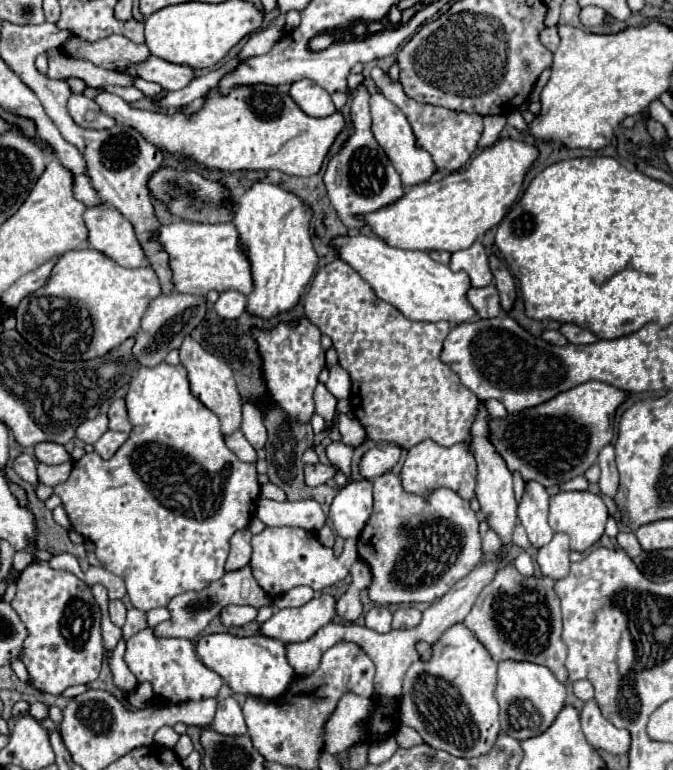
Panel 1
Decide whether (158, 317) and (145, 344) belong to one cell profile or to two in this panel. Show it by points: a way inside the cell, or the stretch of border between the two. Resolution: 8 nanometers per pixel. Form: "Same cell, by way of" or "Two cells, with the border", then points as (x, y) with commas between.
Same cell, by way of (152, 331)

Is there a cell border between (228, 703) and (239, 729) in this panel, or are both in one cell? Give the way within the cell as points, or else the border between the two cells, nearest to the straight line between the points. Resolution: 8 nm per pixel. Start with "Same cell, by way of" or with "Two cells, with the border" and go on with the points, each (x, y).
Same cell, by way of (236, 716)

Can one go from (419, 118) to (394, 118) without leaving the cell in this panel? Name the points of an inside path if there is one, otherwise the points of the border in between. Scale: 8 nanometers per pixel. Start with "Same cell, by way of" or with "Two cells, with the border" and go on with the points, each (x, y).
Two cells, with the border (377, 90), (382, 92), (388, 101), (394, 103), (406, 115), (412, 126), (414, 137), (416, 137), (416, 145), (430, 154), (436, 172)

